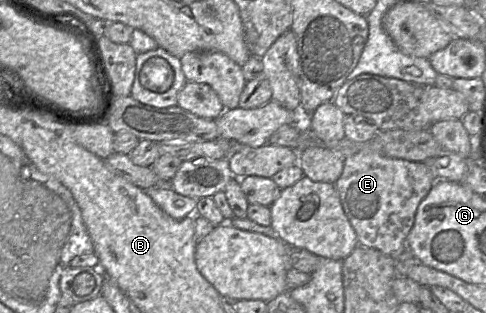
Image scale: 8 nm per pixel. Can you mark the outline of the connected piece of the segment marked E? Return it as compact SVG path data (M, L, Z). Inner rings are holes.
M360 151L344 160L343 172L335 187L359 245L378 249L398 259L406 256L407 237L414 225L418 205L434 184L435 177L424 162Z

